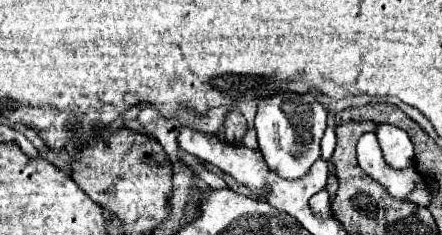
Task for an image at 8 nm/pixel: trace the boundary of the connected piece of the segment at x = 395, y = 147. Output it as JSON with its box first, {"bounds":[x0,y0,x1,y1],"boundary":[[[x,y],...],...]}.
{"bounds":[375,125,415,169],"boundary":[[[379,125],[375,135],[377,135],[379,143],[381,143],[385,161],[391,167],[405,169],[405,167],[413,167],[415,165],[413,143],[411,143],[409,135],[403,129],[393,127],[393,125]]]}

